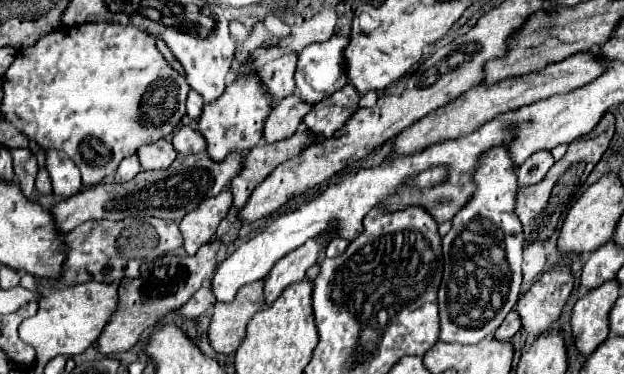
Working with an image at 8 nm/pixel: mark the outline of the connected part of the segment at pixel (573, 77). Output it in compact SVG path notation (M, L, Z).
M579 53L579 55L567 57L565 61L547 65L541 71L525 73L521 77L509 77L509 79L503 79L495 85L477 85L477 87L469 89L467 93L463 93L461 97L457 97L455 101L451 101L445 107L429 113L427 117L423 117L415 125L407 127L403 133L399 133L393 141L395 143L395 153L391 157L417 153L417 151L421 151L427 145L433 145L437 141L447 141L447 139L453 139L453 137L469 135L479 125L483 125L485 121L505 113L505 111L513 111L513 109L519 109L521 105L529 105L533 101L541 101L541 99L557 95L557 93L569 93L569 91L573 91L581 85L587 85L589 81L597 79L601 71L605 71L605 69L601 69L601 65L597 65L595 61L589 61L587 53Z

